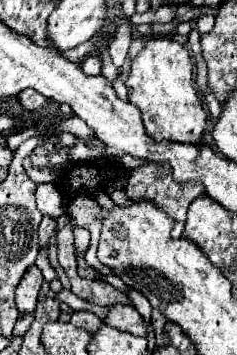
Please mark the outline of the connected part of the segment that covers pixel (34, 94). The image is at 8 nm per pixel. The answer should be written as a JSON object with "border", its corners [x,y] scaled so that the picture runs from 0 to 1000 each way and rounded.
{"border":[[[143,251],[93,256],[93,262],[76,268],[76,279],[84,279],[84,290],[101,296],[101,307],[118,307],[118,313],[152,313],[152,307],[177,307],[177,301],[228,290],[219,279],[194,279],[186,268],[160,268],[160,256],[143,256]]]}

